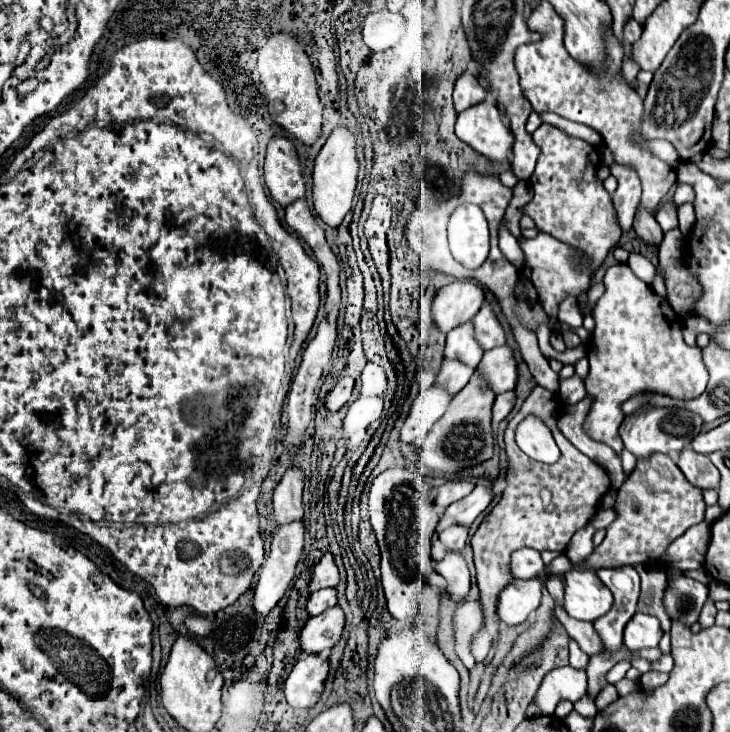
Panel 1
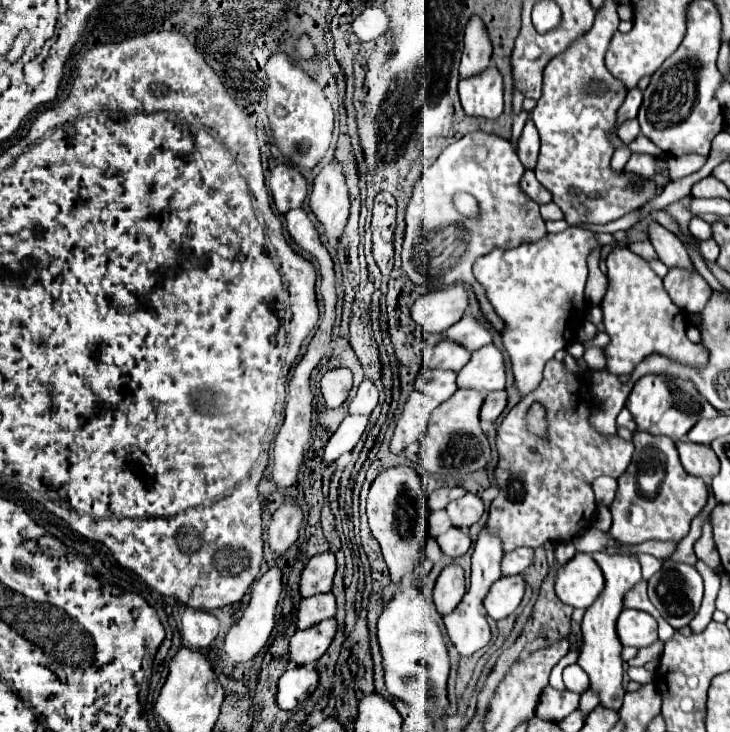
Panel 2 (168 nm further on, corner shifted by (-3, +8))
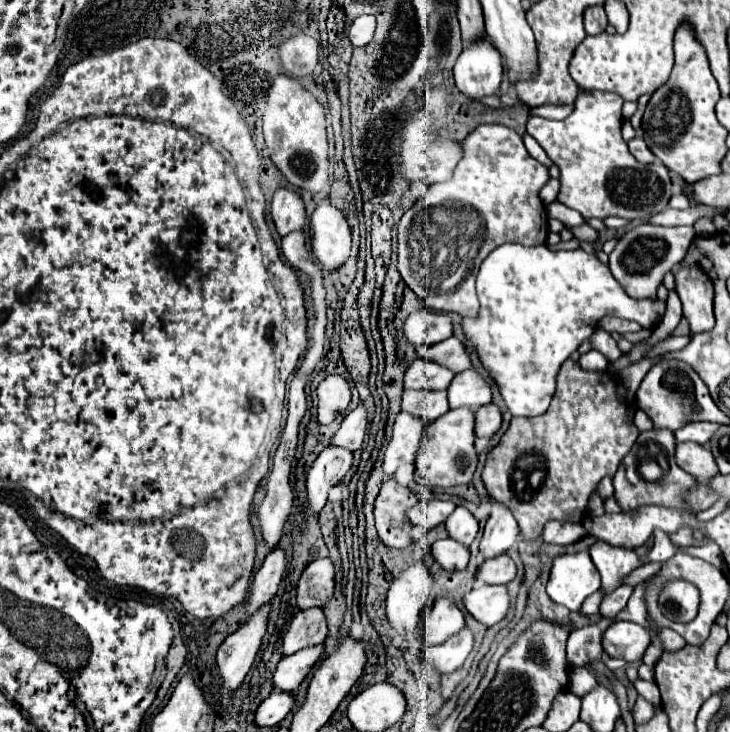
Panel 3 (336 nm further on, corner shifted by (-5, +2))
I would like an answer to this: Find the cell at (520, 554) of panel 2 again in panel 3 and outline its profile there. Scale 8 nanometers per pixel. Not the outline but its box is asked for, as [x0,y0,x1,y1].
[476,555,516,585]

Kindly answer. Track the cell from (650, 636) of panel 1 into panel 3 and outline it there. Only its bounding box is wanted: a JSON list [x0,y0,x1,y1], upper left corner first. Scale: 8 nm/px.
[602,621,650,663]

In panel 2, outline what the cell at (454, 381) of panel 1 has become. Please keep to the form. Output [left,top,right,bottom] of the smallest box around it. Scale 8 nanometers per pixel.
[414,371,456,403]

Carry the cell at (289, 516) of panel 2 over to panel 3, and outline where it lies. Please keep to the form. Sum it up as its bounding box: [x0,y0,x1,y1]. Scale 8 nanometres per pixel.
[246,547,286,615]

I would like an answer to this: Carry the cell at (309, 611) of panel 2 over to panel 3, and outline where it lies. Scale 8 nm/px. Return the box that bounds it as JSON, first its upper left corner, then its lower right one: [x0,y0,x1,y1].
[284,609,328,655]

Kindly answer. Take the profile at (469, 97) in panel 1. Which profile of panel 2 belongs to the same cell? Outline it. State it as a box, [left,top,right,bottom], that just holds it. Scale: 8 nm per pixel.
[460,15,492,75]

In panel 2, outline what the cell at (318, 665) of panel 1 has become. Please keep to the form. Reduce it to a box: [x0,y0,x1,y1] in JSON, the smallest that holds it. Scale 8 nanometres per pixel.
[276,667,318,711]

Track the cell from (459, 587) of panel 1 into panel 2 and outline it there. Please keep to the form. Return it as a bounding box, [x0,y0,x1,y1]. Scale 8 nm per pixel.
[434,565,464,617]

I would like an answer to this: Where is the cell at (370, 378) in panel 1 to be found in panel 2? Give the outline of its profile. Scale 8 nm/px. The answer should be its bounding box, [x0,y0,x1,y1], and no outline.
[348,379,378,415]

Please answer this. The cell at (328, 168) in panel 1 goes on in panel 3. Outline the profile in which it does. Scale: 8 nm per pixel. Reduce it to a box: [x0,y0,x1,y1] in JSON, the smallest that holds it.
[312,195,350,269]

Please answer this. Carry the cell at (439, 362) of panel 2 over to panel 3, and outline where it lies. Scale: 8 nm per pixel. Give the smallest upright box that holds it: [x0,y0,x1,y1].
[404,359,454,389]

